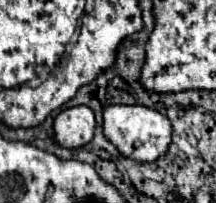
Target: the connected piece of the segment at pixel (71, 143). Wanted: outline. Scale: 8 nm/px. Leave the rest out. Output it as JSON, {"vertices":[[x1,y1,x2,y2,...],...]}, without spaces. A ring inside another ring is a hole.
{"vertices":[[86,106,62,110,54,120,54,142,62,148,74,150,84,146,94,136,94,114]]}

